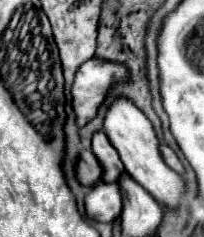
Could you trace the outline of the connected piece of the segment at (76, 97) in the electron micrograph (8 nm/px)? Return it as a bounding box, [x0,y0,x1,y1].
[70,61,128,127]

